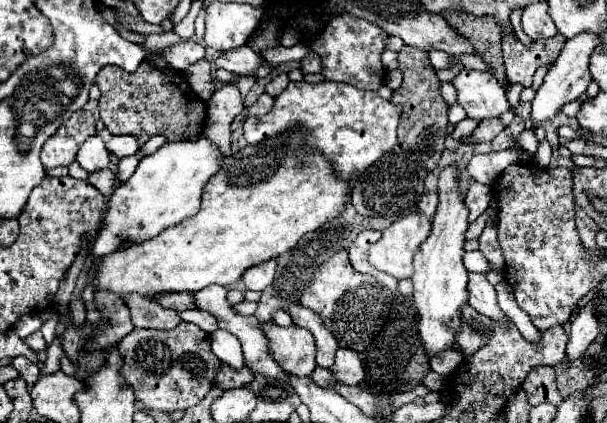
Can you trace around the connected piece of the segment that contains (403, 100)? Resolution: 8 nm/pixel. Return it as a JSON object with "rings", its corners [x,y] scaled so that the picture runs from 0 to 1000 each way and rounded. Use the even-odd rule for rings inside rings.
{"rings":[[[666,109],[656,128],[656,161],[666,180],[662,203],[646,227],[646,241],[662,265],[656,340],[606,402],[600,402],[580,435],[577,478],[596,511],[652,515],[675,506],[675,496],[685,492],[689,468],[699,459],[699,421],[725,383],[731,331],[738,322],[735,241],[725,222],[725,189],[715,156],[708,151],[705,123]]]}

